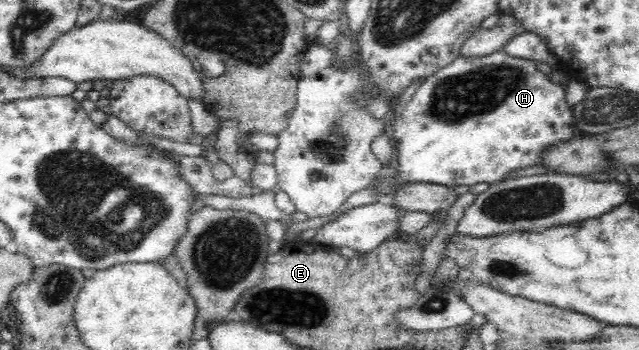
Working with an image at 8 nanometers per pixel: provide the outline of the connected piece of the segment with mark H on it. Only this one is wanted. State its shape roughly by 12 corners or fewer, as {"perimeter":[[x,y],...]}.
{"perimeter":[[459,56],[392,116],[397,180],[492,185],[575,136],[564,85]]}

